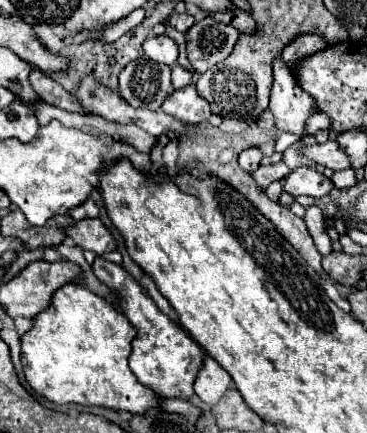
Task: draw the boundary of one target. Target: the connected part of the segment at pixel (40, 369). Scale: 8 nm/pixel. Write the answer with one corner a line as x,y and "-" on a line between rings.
68,284
54,294
52,304
34,320
34,326
22,336
22,366
36,394
54,404
102,406
132,416
160,410
162,398
140,384
128,368
136,328
106,298
80,284

